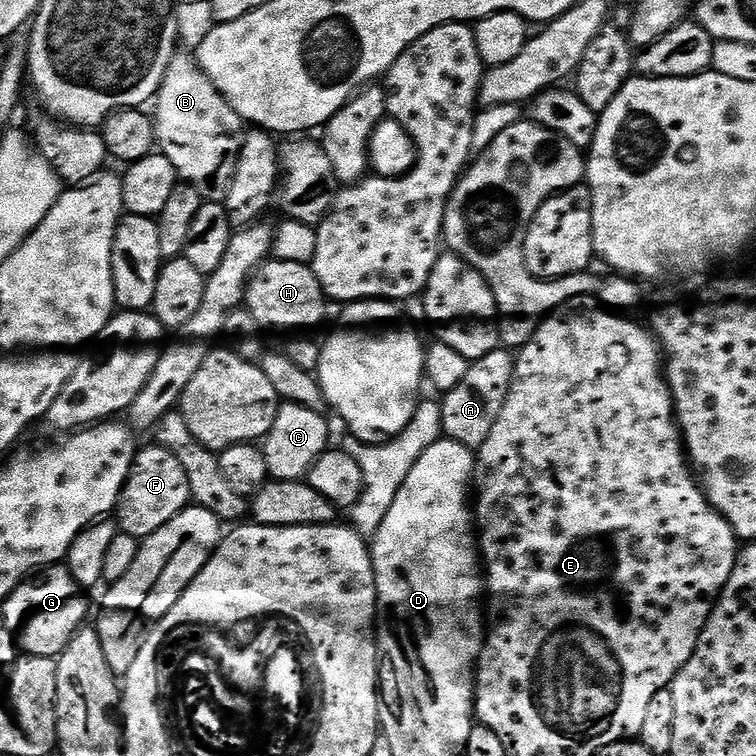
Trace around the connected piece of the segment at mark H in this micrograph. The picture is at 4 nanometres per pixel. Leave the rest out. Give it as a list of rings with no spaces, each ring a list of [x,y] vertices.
[[[269,258],[252,274],[246,285],[244,304],[248,313],[261,329],[268,328],[316,328],[325,323],[324,288],[312,273],[311,267],[298,262],[282,262]]]

